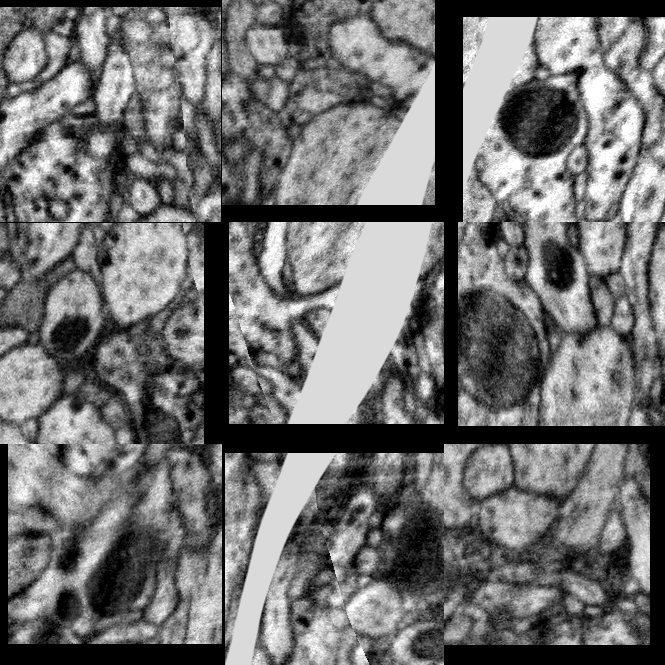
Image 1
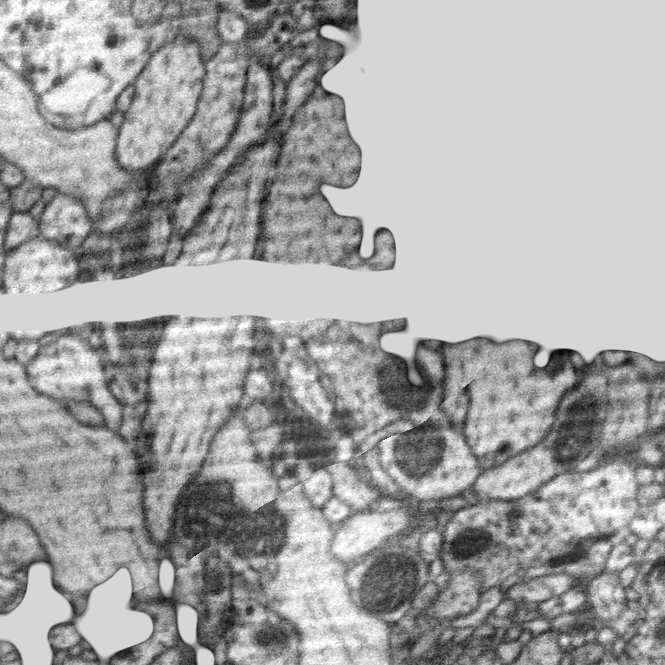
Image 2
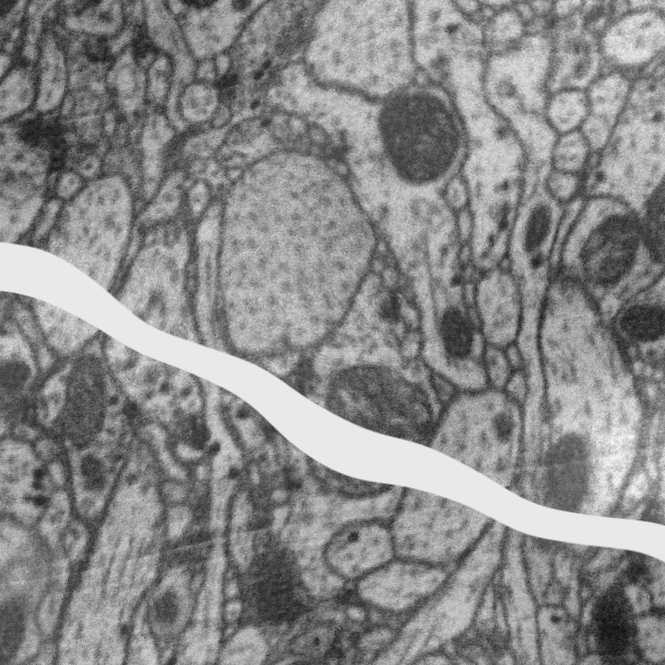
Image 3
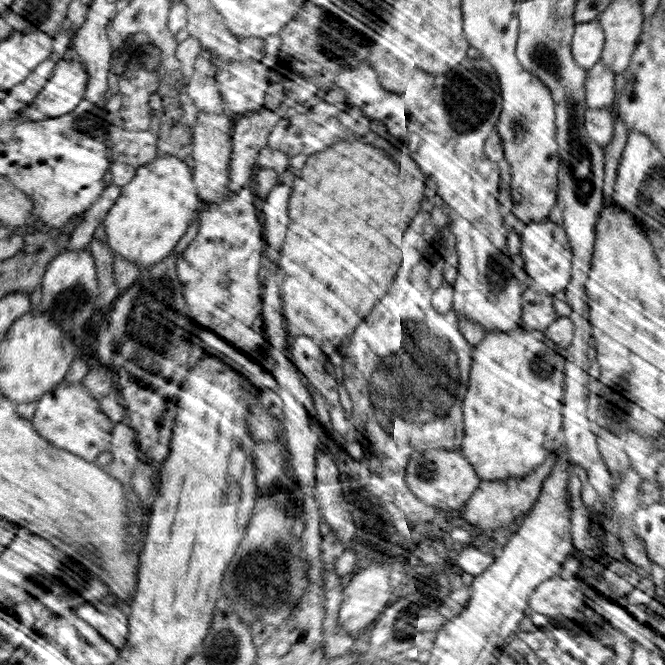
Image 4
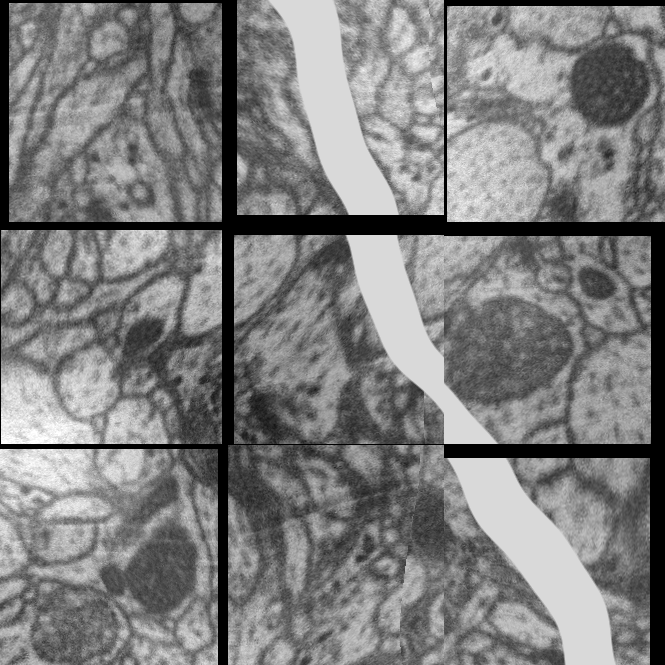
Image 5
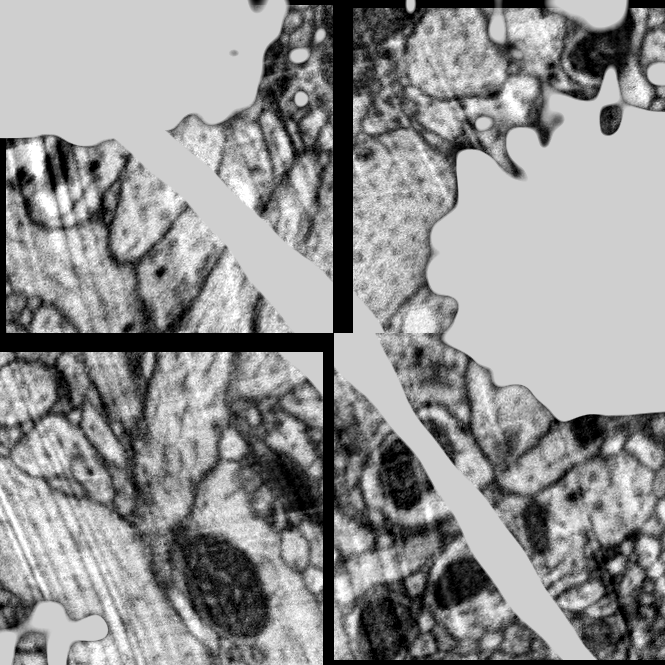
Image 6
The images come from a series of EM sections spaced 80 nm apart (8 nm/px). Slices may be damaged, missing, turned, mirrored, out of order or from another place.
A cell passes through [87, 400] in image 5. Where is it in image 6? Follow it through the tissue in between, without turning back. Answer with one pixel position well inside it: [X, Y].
[23, 391]

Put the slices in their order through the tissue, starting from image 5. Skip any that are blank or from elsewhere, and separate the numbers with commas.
5, 1, 3, 4, 2, 6

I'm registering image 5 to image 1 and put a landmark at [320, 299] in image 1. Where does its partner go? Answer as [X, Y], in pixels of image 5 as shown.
[377, 365]

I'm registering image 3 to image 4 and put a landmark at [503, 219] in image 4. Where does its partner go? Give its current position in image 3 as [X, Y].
[458, 276]

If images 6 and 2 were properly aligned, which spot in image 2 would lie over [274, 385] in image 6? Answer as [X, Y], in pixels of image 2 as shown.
[297, 330]

